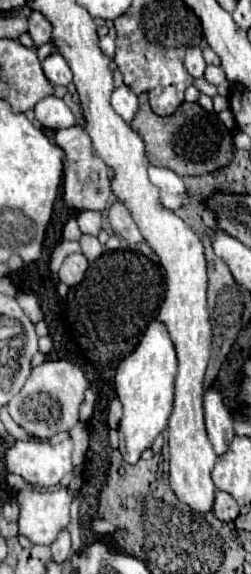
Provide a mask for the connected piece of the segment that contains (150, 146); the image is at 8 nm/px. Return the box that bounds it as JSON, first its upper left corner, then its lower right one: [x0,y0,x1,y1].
[131,93,233,175]

